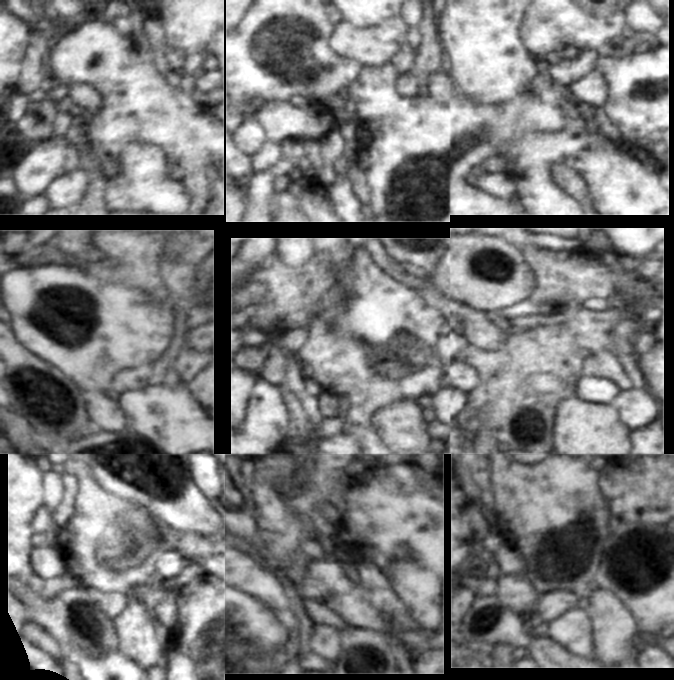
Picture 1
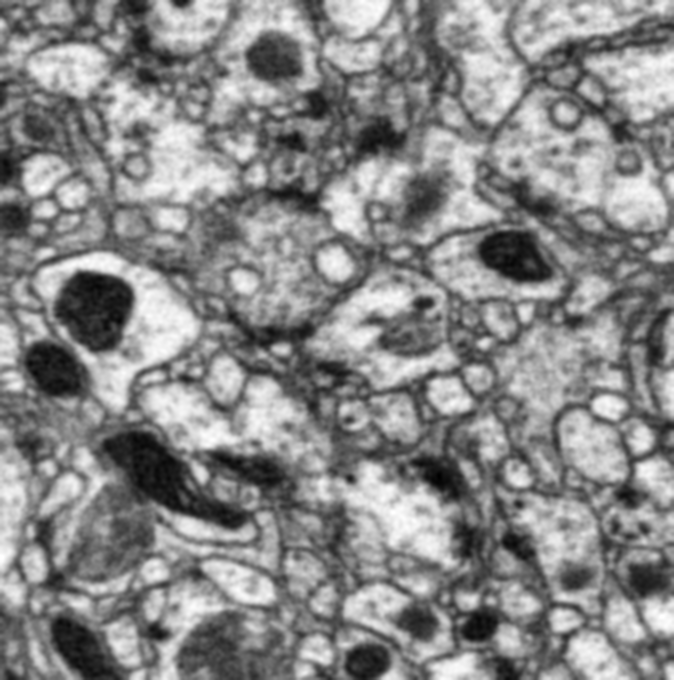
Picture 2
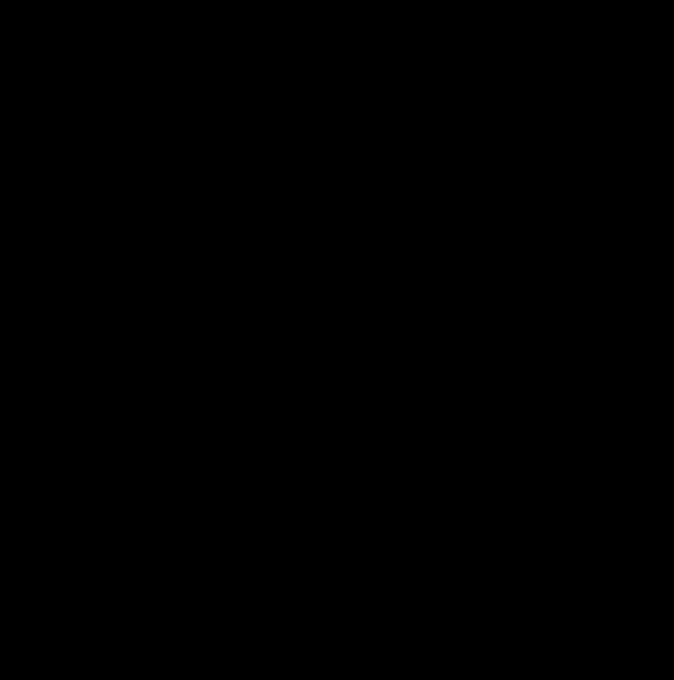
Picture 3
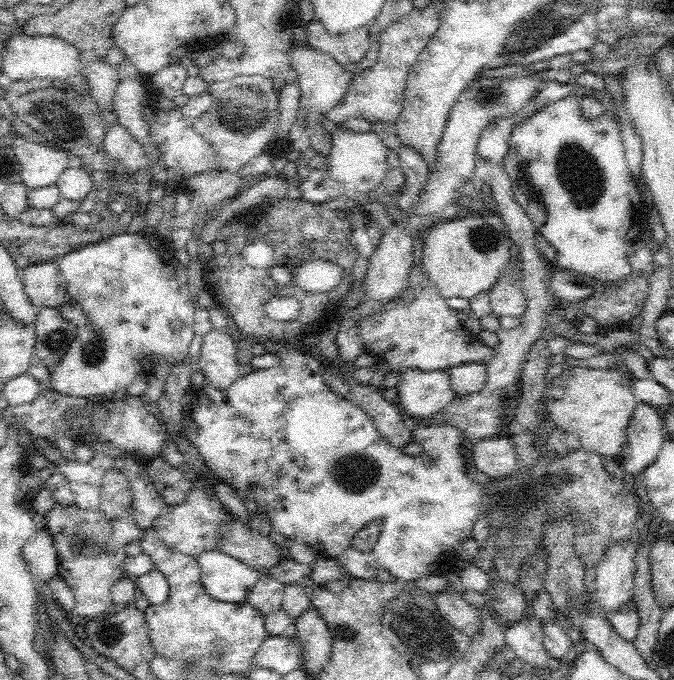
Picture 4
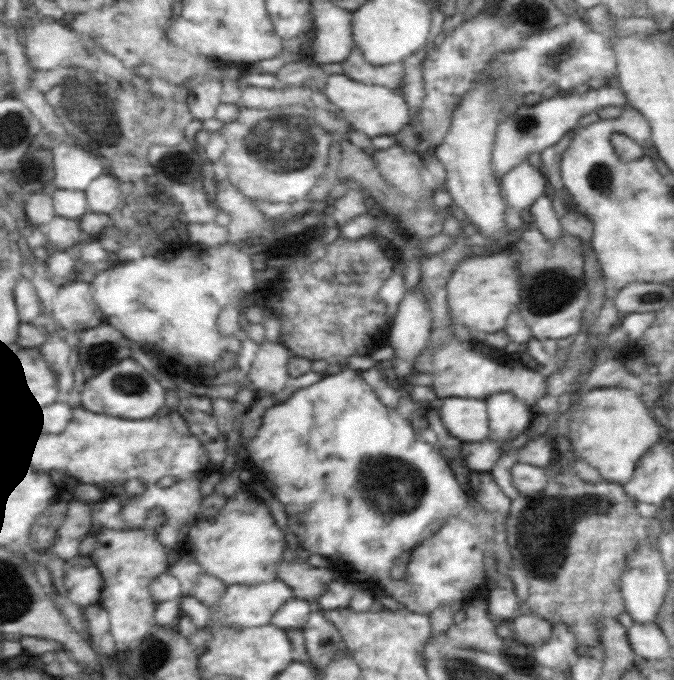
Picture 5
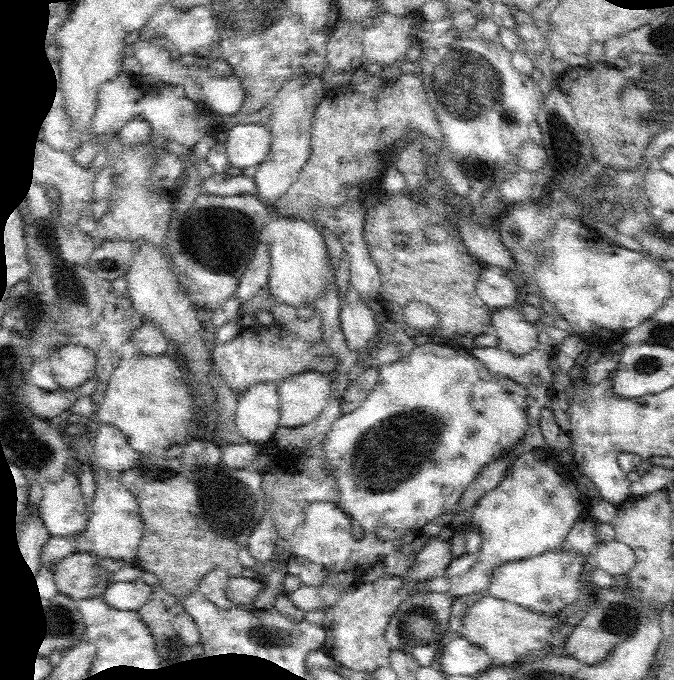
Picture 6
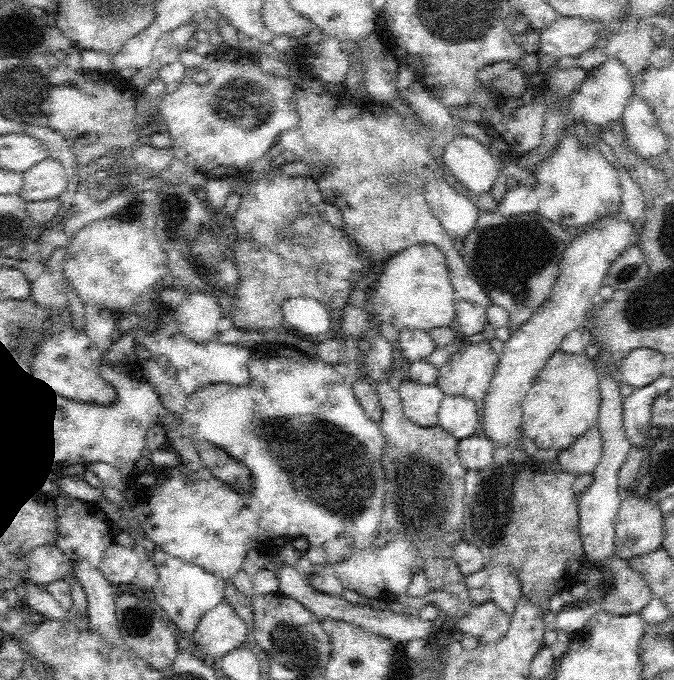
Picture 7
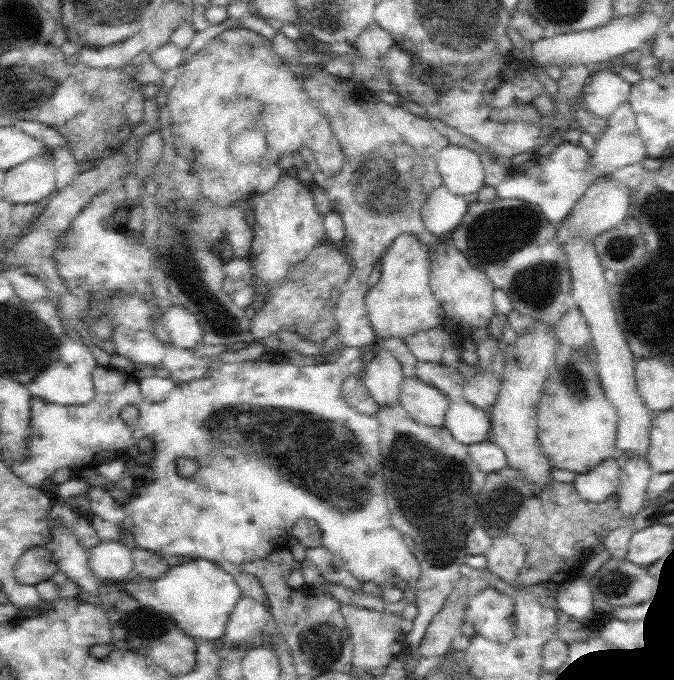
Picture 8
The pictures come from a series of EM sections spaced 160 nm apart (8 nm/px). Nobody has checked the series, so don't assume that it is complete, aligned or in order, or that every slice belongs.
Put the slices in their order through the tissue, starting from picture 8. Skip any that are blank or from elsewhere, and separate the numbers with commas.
8, 7, 6, 5, 4, 2, 1

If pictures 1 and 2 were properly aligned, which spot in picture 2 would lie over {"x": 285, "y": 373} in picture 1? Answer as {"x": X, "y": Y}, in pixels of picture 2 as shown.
{"x": 283, "y": 368}

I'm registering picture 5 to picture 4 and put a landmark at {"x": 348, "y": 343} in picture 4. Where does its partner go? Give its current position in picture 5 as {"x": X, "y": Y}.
{"x": 395, "y": 367}

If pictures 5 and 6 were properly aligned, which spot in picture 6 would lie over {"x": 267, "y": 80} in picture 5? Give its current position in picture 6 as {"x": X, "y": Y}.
{"x": 481, "y": 18}

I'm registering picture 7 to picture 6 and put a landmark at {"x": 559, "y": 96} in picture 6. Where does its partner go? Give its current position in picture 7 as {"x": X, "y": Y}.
{"x": 142, "y": 103}

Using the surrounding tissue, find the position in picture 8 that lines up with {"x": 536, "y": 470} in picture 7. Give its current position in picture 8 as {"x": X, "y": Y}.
{"x": 557, "y": 485}

